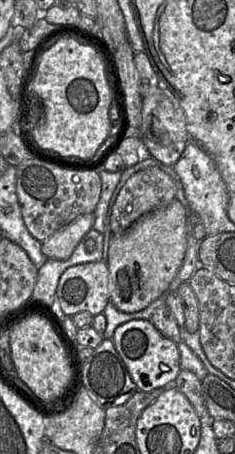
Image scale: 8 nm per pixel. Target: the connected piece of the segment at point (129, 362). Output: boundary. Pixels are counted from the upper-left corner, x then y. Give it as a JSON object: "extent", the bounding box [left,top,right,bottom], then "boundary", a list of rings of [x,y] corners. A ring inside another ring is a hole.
{"extent":[112,320,181,392],"boundary":[[[131,320],[119,325],[112,341],[137,390],[150,392],[174,383],[181,370],[178,344],[163,336],[150,320]]]}

